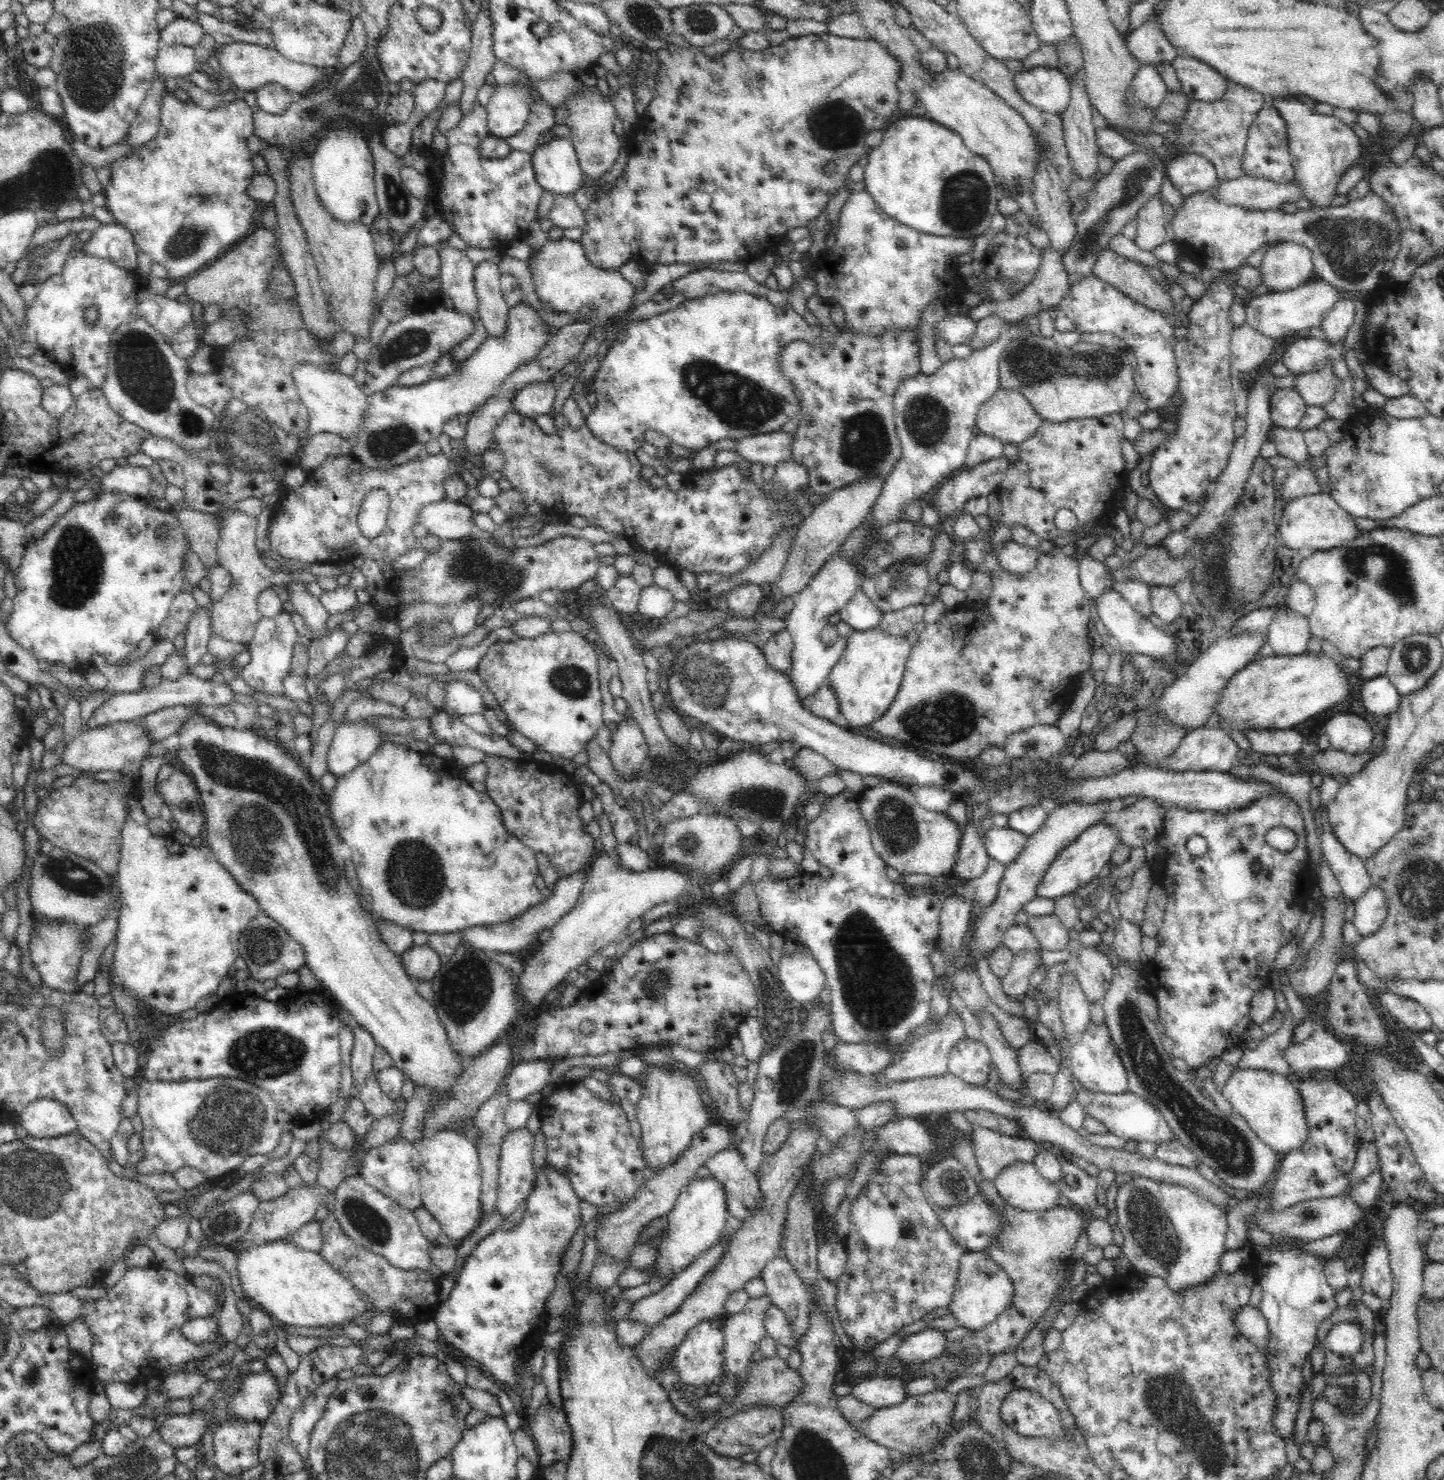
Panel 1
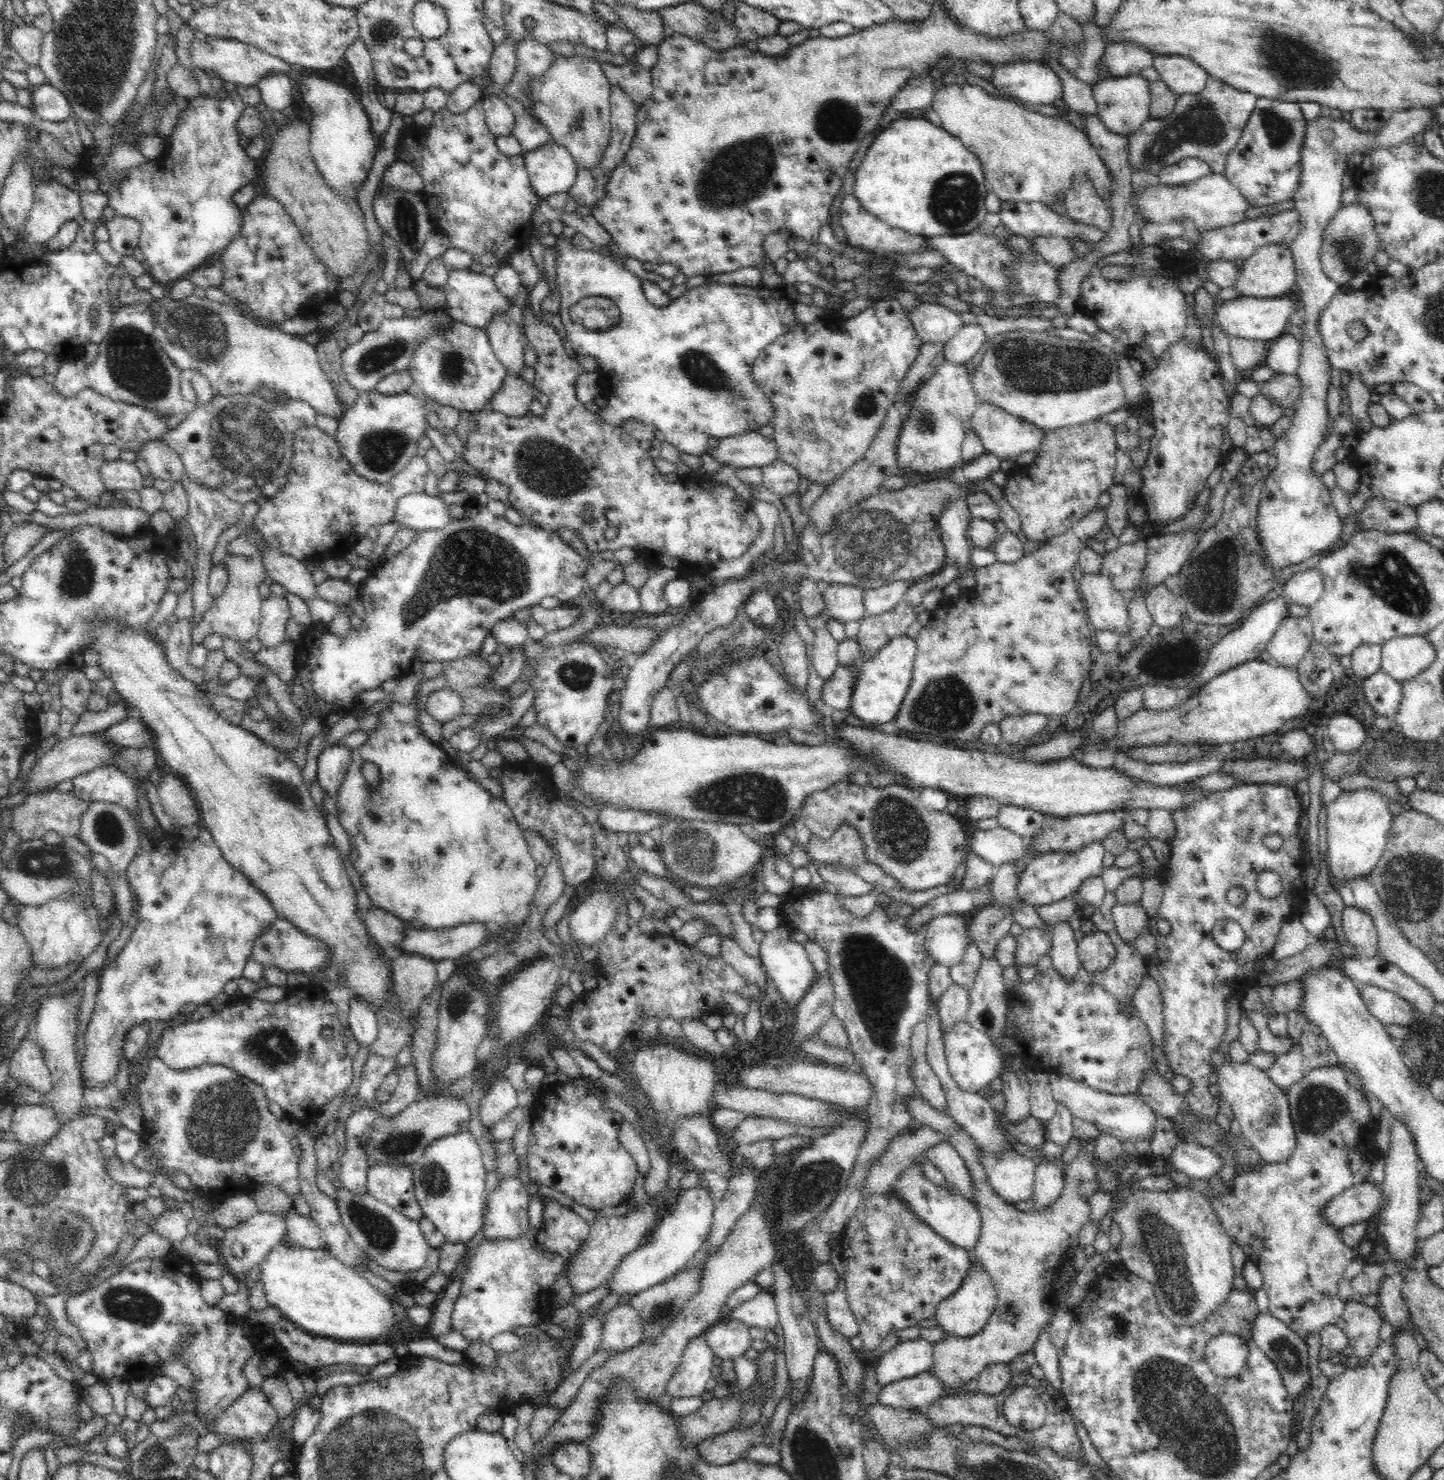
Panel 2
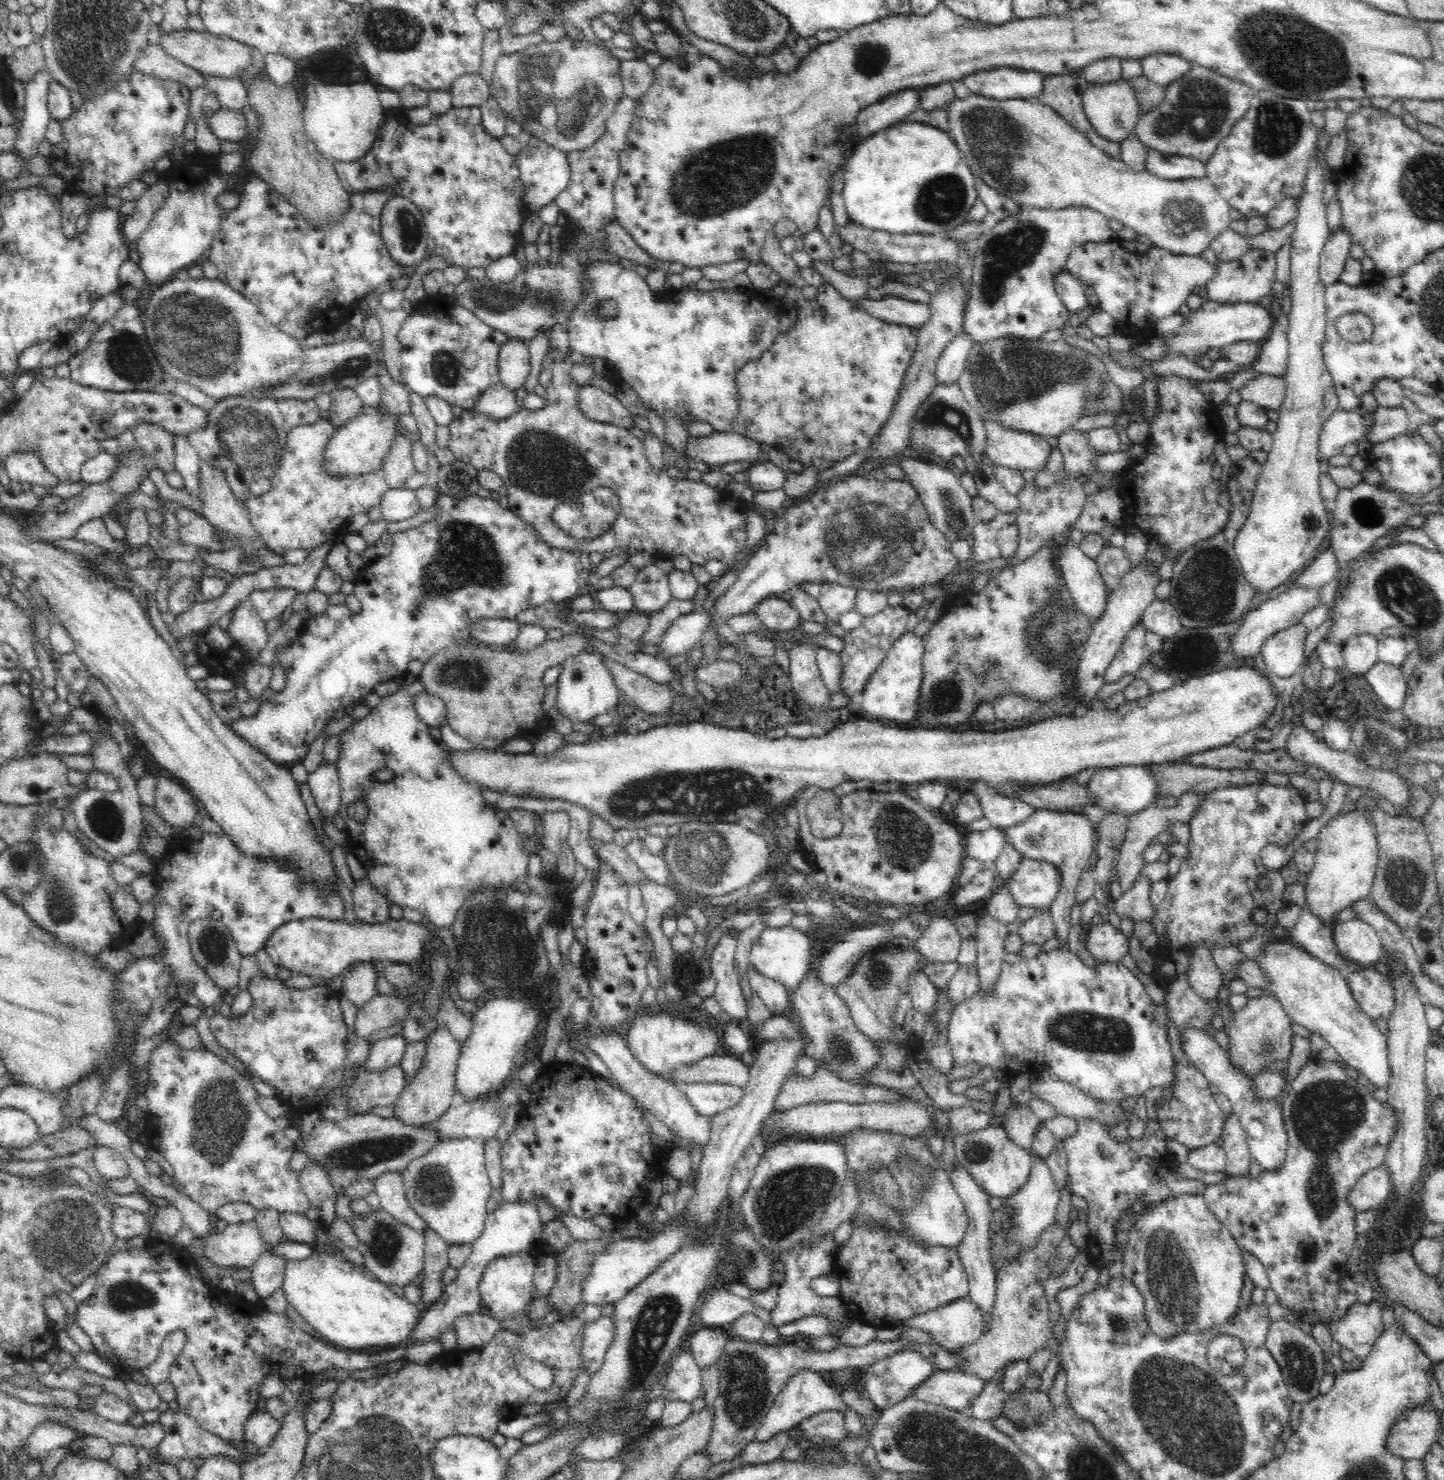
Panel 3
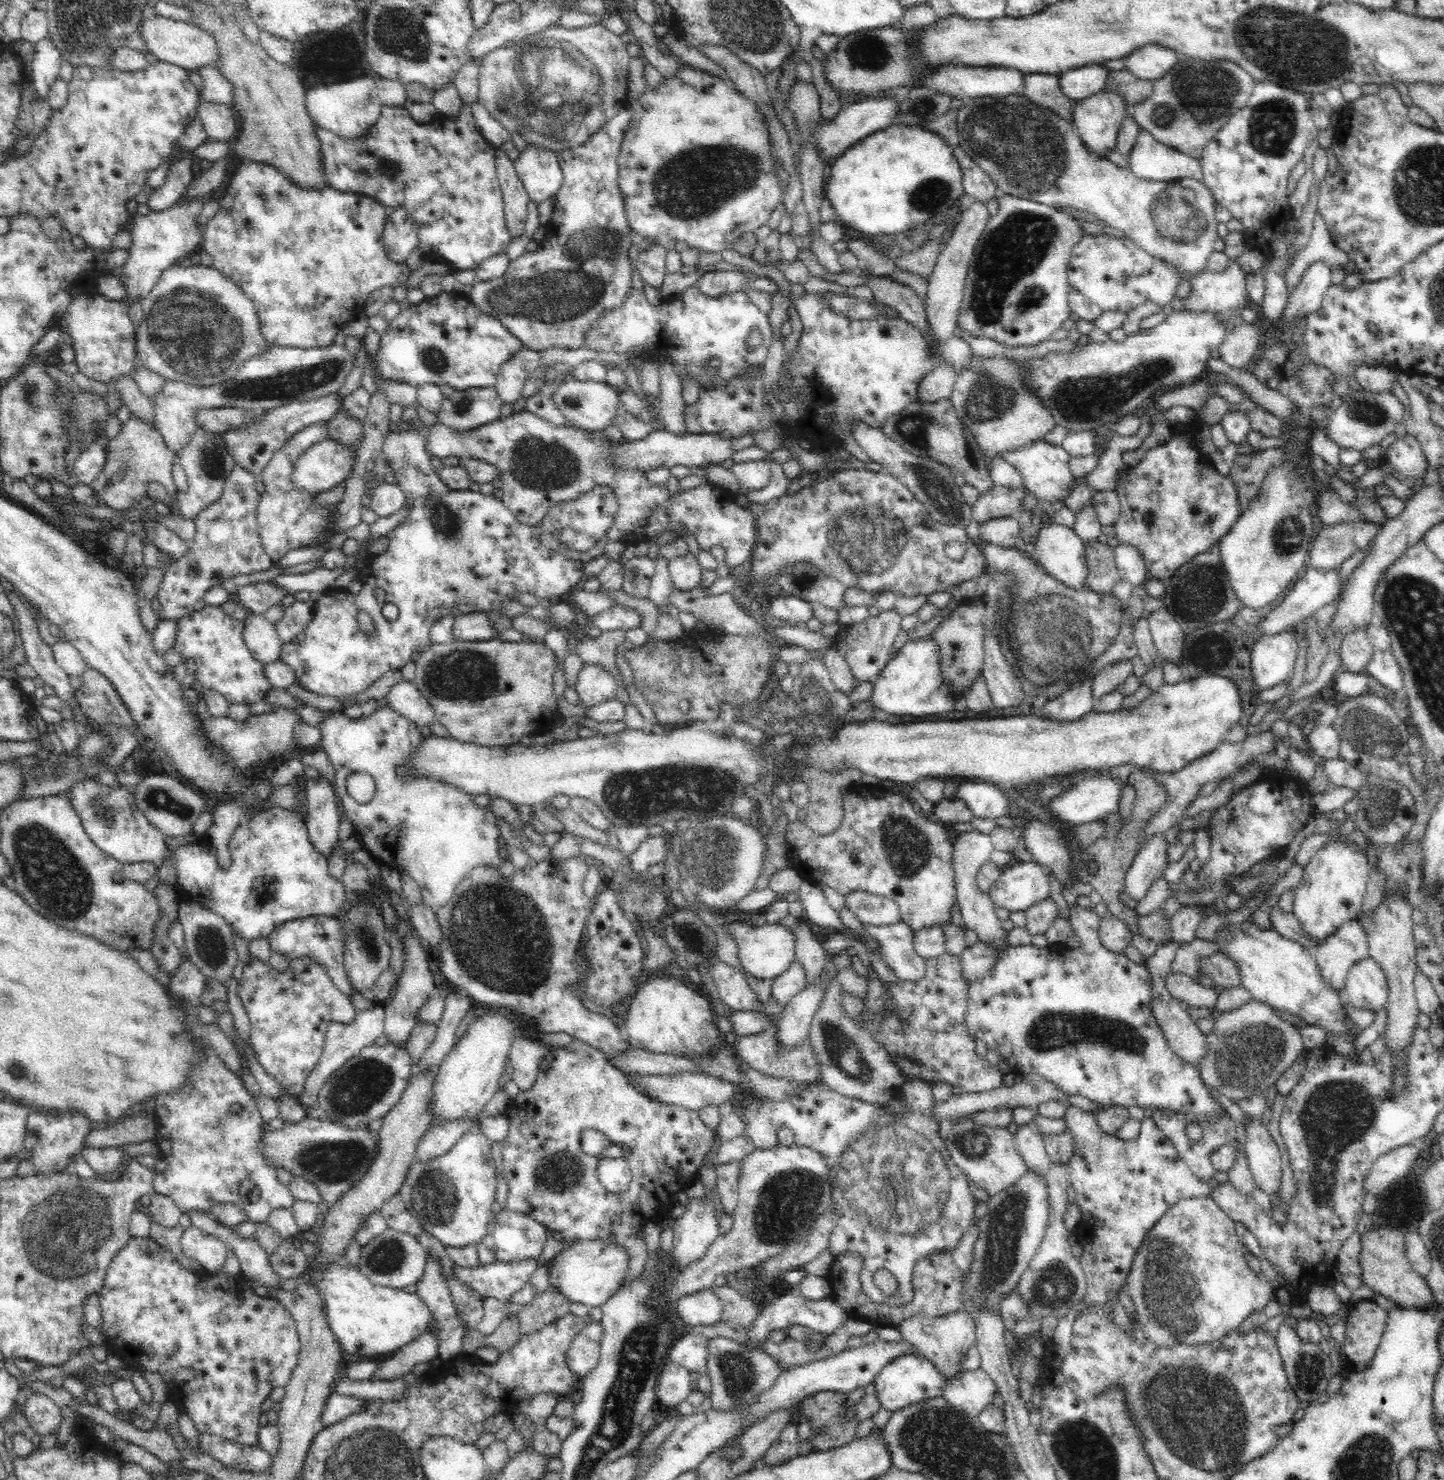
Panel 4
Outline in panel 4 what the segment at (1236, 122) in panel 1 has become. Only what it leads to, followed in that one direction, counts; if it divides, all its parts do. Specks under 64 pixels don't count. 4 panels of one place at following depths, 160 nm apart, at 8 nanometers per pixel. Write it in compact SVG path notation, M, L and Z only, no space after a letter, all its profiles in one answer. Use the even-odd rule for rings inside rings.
M1194 58L1179 59L1172 70L1162 78L1153 81L1152 96L1148 100L1130 106L1130 115L1141 130L1150 133L1160 144L1170 146L1192 158L1200 159L1204 147L1230 120L1230 116L1248 106L1248 100L1256 83L1248 71L1232 64L1232 61L1208 62Z

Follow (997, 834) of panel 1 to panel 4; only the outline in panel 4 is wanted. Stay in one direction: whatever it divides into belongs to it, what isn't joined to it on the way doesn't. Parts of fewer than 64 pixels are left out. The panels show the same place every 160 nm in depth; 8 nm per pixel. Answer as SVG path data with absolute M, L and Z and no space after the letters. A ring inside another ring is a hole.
M978 829L971 832L955 834L953 844L953 867L955 868L955 887L957 890L957 903L961 910L961 919L966 930L973 931L980 944L993 946L993 950L1000 950L1004 946L1004 940L1008 932L1003 928L1002 921L995 913L995 904L988 893L982 893L976 885L976 870L988 861L995 848L989 834L982 833Z

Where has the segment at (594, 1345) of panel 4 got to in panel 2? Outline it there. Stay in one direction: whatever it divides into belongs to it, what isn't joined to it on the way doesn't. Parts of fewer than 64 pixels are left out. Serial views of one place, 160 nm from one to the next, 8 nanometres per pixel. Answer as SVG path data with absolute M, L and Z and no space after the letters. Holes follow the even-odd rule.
M619 1303L603 1320L602 1346L610 1355L632 1348L643 1340L643 1318L631 1304Z

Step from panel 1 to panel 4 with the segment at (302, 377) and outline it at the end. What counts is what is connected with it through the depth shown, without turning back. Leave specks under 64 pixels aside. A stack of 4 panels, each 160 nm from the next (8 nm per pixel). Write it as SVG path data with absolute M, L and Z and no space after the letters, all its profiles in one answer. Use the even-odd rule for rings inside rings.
M179 263L169 266L157 278L156 284L152 287L144 298L141 299L143 306L143 315L145 316L144 323L135 328L135 351L137 352L137 360L140 360L148 370L161 374L167 380L182 381L194 386L212 386L220 384L225 380L234 378L239 368L245 365L245 362L253 356L262 354L264 351L271 349L272 344L266 342L264 335L261 333L260 319L258 318L256 307L244 291L238 287L235 282L232 282L228 277L225 277L220 271L212 267L204 265L191 265L184 268Z

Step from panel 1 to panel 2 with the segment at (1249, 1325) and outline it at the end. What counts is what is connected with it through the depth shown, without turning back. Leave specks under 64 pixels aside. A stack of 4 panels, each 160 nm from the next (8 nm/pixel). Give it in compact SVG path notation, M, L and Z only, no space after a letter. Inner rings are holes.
M1268 1311L1256 1314L1249 1332L1252 1333L1252 1339L1254 1339L1259 1351L1264 1352L1276 1365L1290 1397L1296 1399L1300 1392L1306 1392L1308 1390L1306 1386L1310 1384L1310 1374L1308 1373L1309 1345L1304 1343L1304 1339L1290 1330L1288 1325L1284 1325L1282 1321L1274 1318Z

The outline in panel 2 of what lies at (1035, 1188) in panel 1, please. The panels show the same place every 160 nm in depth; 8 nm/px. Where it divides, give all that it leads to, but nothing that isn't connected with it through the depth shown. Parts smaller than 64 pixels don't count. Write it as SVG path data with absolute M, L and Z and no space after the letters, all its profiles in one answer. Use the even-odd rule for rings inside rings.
M977 1149L977 1153L988 1177L987 1181L1005 1202L1016 1204L1032 1200L1037 1165L1034 1161L1014 1151L984 1155Z

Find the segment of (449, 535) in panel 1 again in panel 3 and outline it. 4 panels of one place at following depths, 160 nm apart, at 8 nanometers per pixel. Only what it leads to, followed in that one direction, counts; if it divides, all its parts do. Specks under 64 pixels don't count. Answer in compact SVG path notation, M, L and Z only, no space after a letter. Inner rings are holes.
M408 487L388 490L382 498L380 506L382 515L388 523L396 523L415 517L422 512L416 490L412 491Z

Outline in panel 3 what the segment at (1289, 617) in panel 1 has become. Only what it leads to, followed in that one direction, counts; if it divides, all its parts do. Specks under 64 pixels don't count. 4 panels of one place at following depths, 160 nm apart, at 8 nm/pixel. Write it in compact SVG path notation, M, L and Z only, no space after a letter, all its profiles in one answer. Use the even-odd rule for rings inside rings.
M1298 622L1267 638L1261 646L1267 672L1282 678L1296 674L1304 664L1305 640L1308 633L1306 626Z

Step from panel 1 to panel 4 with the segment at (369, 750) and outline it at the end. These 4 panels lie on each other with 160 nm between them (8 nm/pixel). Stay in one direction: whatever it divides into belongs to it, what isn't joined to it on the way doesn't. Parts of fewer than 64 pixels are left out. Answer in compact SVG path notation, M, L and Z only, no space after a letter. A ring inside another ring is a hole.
M322 775L317 778L305 778L305 792L308 800L307 817L305 823L308 836L314 848L326 858L335 851L334 844L338 842L338 822L340 822L340 812L338 807L340 799L336 796L336 788L326 777Z

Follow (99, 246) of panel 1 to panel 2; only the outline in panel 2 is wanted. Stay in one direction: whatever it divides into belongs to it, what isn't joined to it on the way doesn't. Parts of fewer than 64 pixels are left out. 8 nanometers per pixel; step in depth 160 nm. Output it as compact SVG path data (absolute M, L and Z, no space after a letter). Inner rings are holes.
M114 216L102 222L107 228L108 242L121 259L132 257L139 248L140 223L130 217Z

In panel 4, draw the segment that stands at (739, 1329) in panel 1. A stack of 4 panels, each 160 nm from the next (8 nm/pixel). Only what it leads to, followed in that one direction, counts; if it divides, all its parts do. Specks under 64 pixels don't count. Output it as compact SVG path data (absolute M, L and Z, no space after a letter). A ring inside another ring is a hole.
M682 1334L668 1349L668 1361L685 1366L694 1376L707 1372L708 1339L701 1334Z

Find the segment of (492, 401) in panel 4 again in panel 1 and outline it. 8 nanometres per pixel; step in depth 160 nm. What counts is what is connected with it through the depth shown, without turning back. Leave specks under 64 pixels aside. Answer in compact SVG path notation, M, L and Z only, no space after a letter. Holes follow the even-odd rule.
M551 381L530 383L519 390L513 398L515 412L522 419L534 420L541 414L550 413L557 387Z

